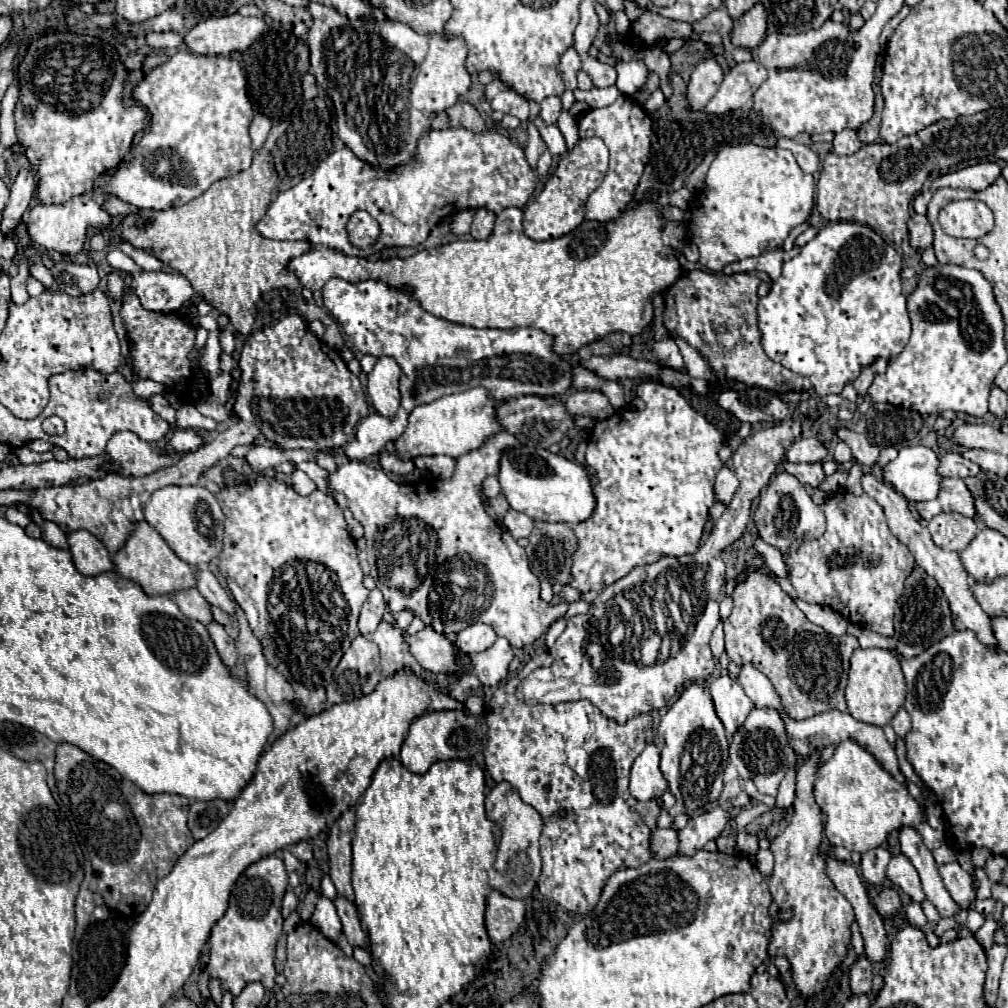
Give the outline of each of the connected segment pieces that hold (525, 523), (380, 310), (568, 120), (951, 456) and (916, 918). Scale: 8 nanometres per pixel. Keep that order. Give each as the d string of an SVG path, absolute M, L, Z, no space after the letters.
M508 510L503 519L503 528L512 534L512 538L528 538L532 528L534 528L534 520L518 510Z
M330 278L322 286L322 300L362 354L388 354L402 366L400 414L394 418L382 414L366 416L362 420L362 440L352 440L344 448L348 458L364 460L382 452L388 442L398 440L404 432L408 418L406 412L412 412L418 404L428 404L448 394L482 386L492 400L502 402L528 394L562 396L572 386L570 364L552 350L554 338L542 330L478 330L454 324L426 312L414 298L410 286L392 288L380 280L350 284L342 278Z
M562 110L556 124L558 124L558 128L560 128L560 132L562 132L564 140L566 140L566 148L572 150L574 144L578 142L578 126L576 126L576 120L570 116L568 110Z
M948 452L940 458L940 468L938 472L942 472L942 476L952 476L952 478L970 478L982 472L982 468L966 458L962 458L956 452Z
M910 902L906 908L904 908L904 914L906 914L906 920L912 924L912 926L918 926L918 928L924 928L928 924L922 908L918 902Z

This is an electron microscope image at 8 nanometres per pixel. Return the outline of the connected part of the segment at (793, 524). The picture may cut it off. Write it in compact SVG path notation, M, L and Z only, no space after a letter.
M778 472L774 480L770 480L768 488L760 494L760 504L754 512L754 522L758 526L760 538L766 544L772 544L774 548L778 548L782 554L794 552L794 548L798 548L802 540L818 538L826 528L826 520L822 516L820 506L812 502L812 498L798 482L798 478L788 472Z

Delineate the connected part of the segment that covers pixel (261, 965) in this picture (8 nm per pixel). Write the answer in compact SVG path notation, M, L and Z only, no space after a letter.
M268 856L250 864L236 880L228 910L212 926L212 934L208 940L210 962L206 968L210 978L220 980L222 994L230 992L236 998L250 982L260 982L266 990L274 988L274 950L278 936L282 934L284 918L280 908L286 888L288 874L284 870L282 858L278 856Z

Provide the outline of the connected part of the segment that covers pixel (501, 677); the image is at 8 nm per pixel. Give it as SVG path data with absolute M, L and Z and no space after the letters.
M498 638L492 648L480 654L470 654L470 660L474 660L474 676L482 680L486 688L498 688L508 676L508 666L512 662L512 646L506 638Z

